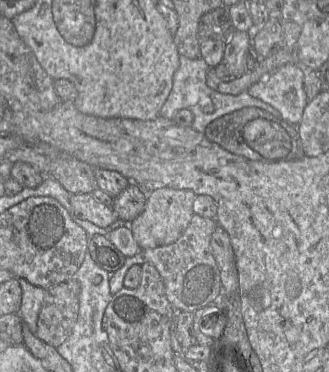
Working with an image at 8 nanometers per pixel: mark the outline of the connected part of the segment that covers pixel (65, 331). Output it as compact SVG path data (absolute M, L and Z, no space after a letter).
M66 282L46 289L35 336L57 349L71 335L78 313L78 295Z

